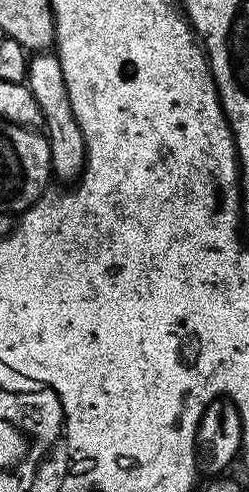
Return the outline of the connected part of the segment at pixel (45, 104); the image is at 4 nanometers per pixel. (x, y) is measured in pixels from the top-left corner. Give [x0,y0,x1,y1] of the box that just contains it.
[26,50,86,182]

